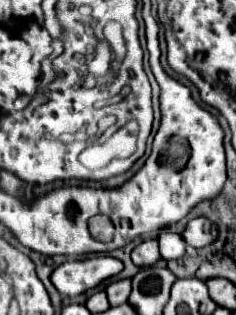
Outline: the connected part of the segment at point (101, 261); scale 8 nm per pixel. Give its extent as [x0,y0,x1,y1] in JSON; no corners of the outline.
[51,256,123,296]

